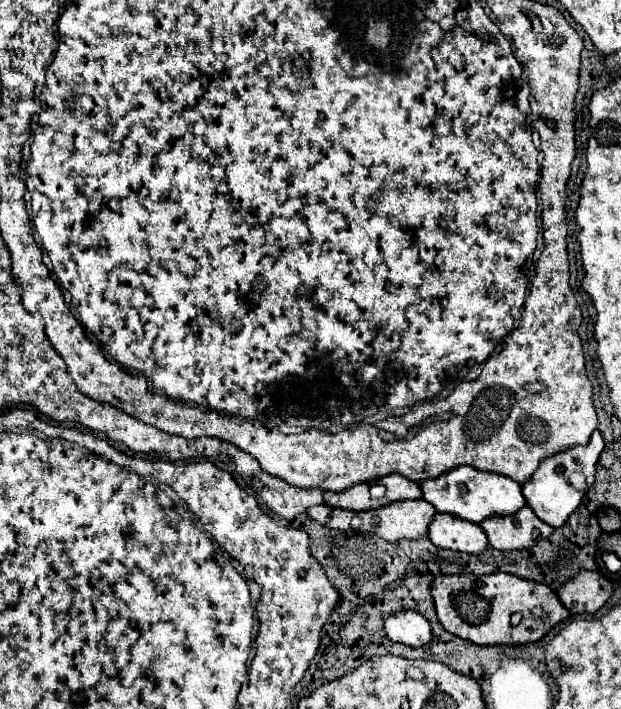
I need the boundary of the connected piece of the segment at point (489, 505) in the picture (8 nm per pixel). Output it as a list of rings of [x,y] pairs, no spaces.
[[[468,465],[456,467],[436,479],[428,479],[428,481],[420,483],[420,487],[422,487],[424,499],[428,503],[432,503],[438,513],[450,513],[450,515],[456,515],[470,523],[482,523],[488,517],[514,515],[516,511],[520,511],[526,505],[520,483],[512,481],[506,475],[476,471]]]

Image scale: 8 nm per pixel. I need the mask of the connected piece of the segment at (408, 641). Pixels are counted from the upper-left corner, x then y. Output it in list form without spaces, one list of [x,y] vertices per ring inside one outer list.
[[[402,611],[384,619],[384,631],[388,639],[408,647],[424,647],[434,637],[430,623],[416,611]]]

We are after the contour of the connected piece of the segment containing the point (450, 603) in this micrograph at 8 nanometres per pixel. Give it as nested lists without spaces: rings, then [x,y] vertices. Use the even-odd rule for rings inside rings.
[[[492,573],[492,575],[446,575],[446,577],[438,577],[432,585],[432,595],[436,601],[436,611],[438,611],[438,619],[442,623],[442,627],[446,627],[446,631],[476,643],[476,645],[526,645],[526,643],[534,643],[538,639],[542,639],[552,627],[556,627],[558,623],[562,623],[564,619],[570,617],[568,609],[564,609],[562,601],[558,599],[558,595],[542,583],[534,583],[534,581],[526,581],[518,575],[510,575],[510,573]],[[520,613],[520,621],[518,625],[512,625],[512,615]]]

